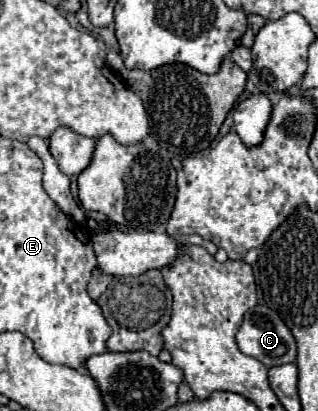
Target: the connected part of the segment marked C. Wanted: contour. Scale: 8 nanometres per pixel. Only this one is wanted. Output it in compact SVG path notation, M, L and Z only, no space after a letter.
M255 306L255 308L251 308L245 314L243 324L241 324L241 328L239 328L235 338L237 338L239 350L245 356L257 358L267 368L289 364L289 362L295 362L295 358L297 358L297 346L295 346L295 338L291 334L291 330L285 326L285 322L279 318L279 314L275 310L271 310L269 306Z

